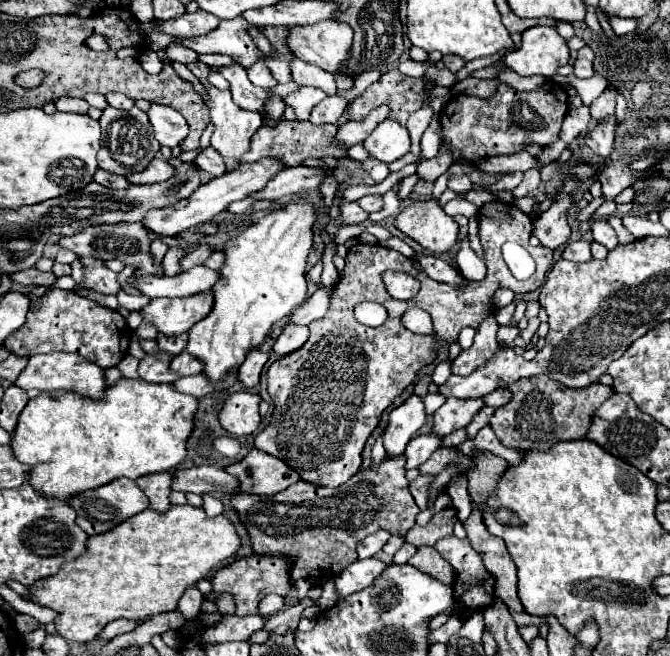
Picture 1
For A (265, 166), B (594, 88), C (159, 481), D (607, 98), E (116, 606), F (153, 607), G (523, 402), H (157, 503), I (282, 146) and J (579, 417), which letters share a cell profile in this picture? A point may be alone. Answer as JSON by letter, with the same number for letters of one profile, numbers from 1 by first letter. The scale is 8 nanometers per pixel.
{"A":1,"B":2,"C":3,"D":4,"E":5,"F":5,"G":6,"H":3,"I":7,"J":6}

